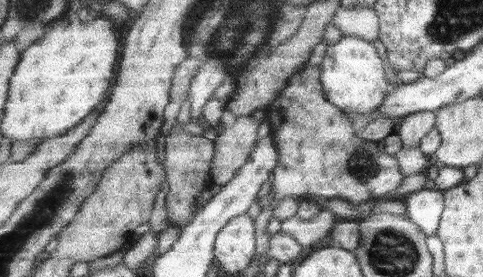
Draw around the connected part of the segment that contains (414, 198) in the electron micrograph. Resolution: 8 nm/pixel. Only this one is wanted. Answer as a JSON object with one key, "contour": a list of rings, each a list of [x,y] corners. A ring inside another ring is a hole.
{"contour":[[[439,189],[419,190],[404,197],[407,218],[428,236],[438,234],[445,209],[445,195]]]}

